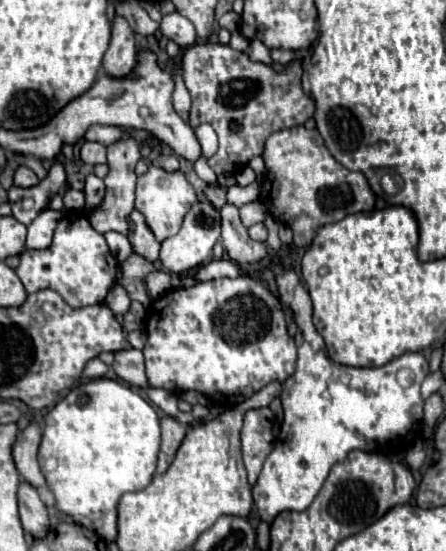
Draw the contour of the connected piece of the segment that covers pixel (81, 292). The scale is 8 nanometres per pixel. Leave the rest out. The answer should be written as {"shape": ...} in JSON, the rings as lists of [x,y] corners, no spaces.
{"shape":[[[66,213],[58,221],[58,227],[54,231],[54,241],[48,249],[24,251],[20,255],[20,265],[16,269],[16,275],[20,277],[28,293],[40,289],[54,289],[74,309],[104,303],[108,291],[116,283],[116,273],[118,273],[118,261],[110,253],[104,235],[94,231],[88,217],[74,213]]]}

